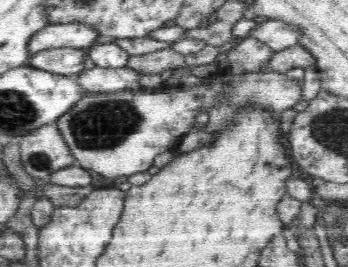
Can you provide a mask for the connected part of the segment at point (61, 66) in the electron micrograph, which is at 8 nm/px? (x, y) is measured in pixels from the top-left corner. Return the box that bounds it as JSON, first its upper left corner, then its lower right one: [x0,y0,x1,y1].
[27,48,85,76]

